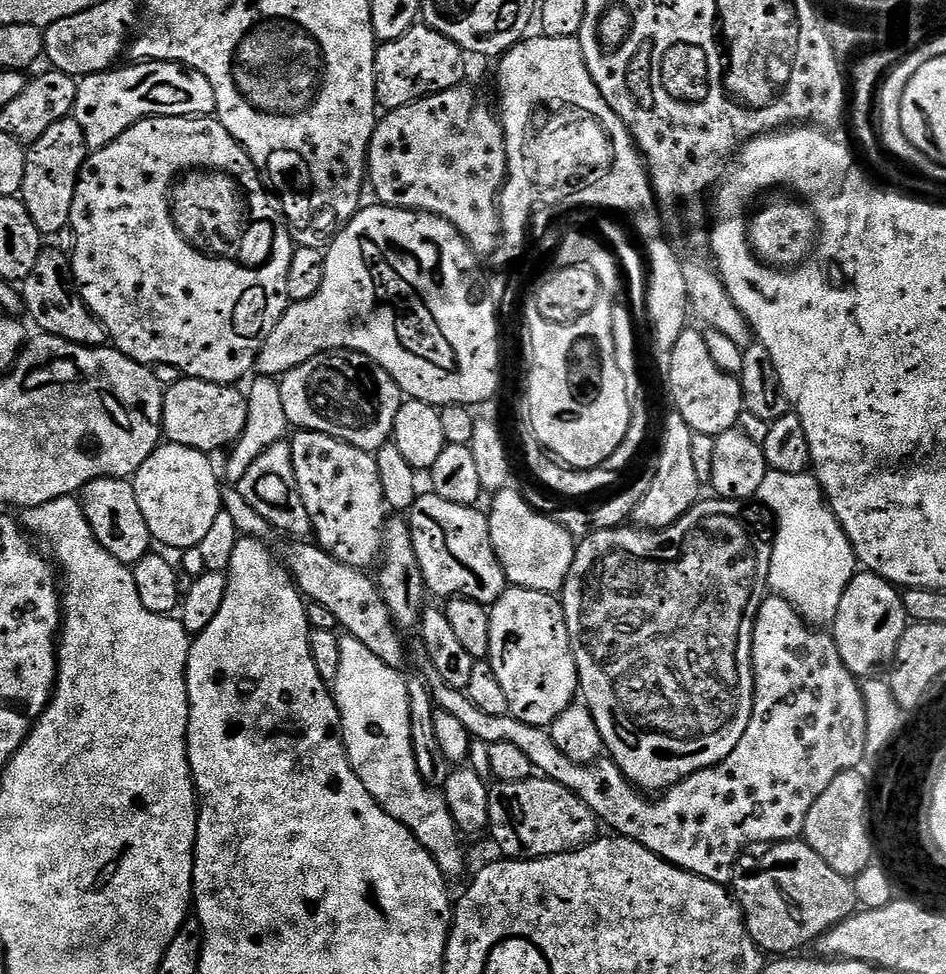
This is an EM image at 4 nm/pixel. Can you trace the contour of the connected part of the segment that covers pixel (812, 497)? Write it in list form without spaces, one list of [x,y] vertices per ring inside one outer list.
[[[770,470],[762,482],[758,500],[776,515],[777,524],[776,545],[773,546],[772,552],[770,551],[768,561],[767,587],[783,600],[789,600],[809,625],[831,625],[838,614],[838,602],[842,600],[842,593],[858,571],[858,561],[856,551],[852,549],[852,544],[820,491],[820,483],[812,474],[799,476]]]

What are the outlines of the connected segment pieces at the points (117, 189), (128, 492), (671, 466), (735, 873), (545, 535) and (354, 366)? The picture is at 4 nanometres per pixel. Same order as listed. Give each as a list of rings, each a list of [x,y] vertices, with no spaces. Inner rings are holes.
[[[151,116],[148,120],[139,120],[105,148],[95,149],[84,161],[74,190],[70,221],[70,233],[76,239],[76,245],[70,248],[72,278],[82,302],[102,322],[108,331],[108,340],[117,352],[145,366],[165,364],[168,368],[177,368],[180,371],[177,373],[185,377],[215,384],[235,385],[240,382],[236,380],[255,369],[256,359],[266,338],[270,338],[274,326],[278,326],[290,303],[286,294],[286,274],[290,274],[290,258],[294,247],[288,225],[282,219],[273,197],[272,200],[268,197],[269,189],[262,176],[260,181],[259,175],[261,173],[252,159],[244,153],[240,143],[220,127],[219,120],[195,116]]]
[[[98,478],[82,489],[78,496],[84,507],[86,522],[90,522],[90,530],[94,530],[94,538],[114,554],[118,562],[135,566],[143,556],[147,556],[154,541],[150,534],[150,526],[146,526],[146,518],[142,518],[142,509],[138,506],[138,494],[134,494],[134,486],[128,478]]]
[[[675,410],[669,411],[668,425],[664,428],[664,441],[660,444],[660,457],[654,461],[656,473],[650,482],[650,490],[646,490],[642,502],[638,502],[638,506],[634,506],[630,517],[631,523],[638,528],[665,528],[674,522],[678,522],[678,518],[682,518],[693,506],[701,499],[702,481],[698,478],[697,472],[694,470],[694,457],[690,442],[692,441],[692,428],[684,419],[679,416]]]
[[[803,839],[798,840],[784,840],[781,844],[773,844],[765,847],[761,856],[748,856],[752,854],[741,855],[740,859],[736,861],[736,865],[732,868],[732,883],[731,887],[734,889],[736,901],[740,903],[740,909],[744,912],[744,925],[750,934],[750,938],[754,938],[757,948],[765,954],[796,954],[803,944],[811,945],[815,940],[823,934],[826,930],[830,930],[838,922],[842,922],[847,916],[852,915],[857,911],[858,905],[856,902],[856,891],[852,888],[852,880],[849,877],[838,874],[838,870],[834,870],[830,866],[826,866],[826,862],[822,862],[820,855],[813,850],[809,844]]]
[[[515,487],[503,488],[491,497],[492,509],[487,509],[486,515],[490,526],[490,542],[496,551],[498,562],[504,571],[504,577],[509,585],[525,588],[526,590],[538,590],[539,592],[559,593],[564,587],[566,578],[570,574],[570,566],[574,562],[577,541],[558,522],[554,522],[551,515],[543,516],[535,512],[522,497],[514,490]]]
[[[323,352],[320,356],[310,358],[310,362],[302,362],[294,370],[285,372],[280,380],[282,390],[282,406],[286,406],[286,418],[289,425],[305,432],[321,432],[330,434],[350,446],[363,452],[375,453],[377,448],[389,443],[394,430],[394,418],[398,418],[398,410],[402,403],[400,387],[370,358],[360,352]]]

